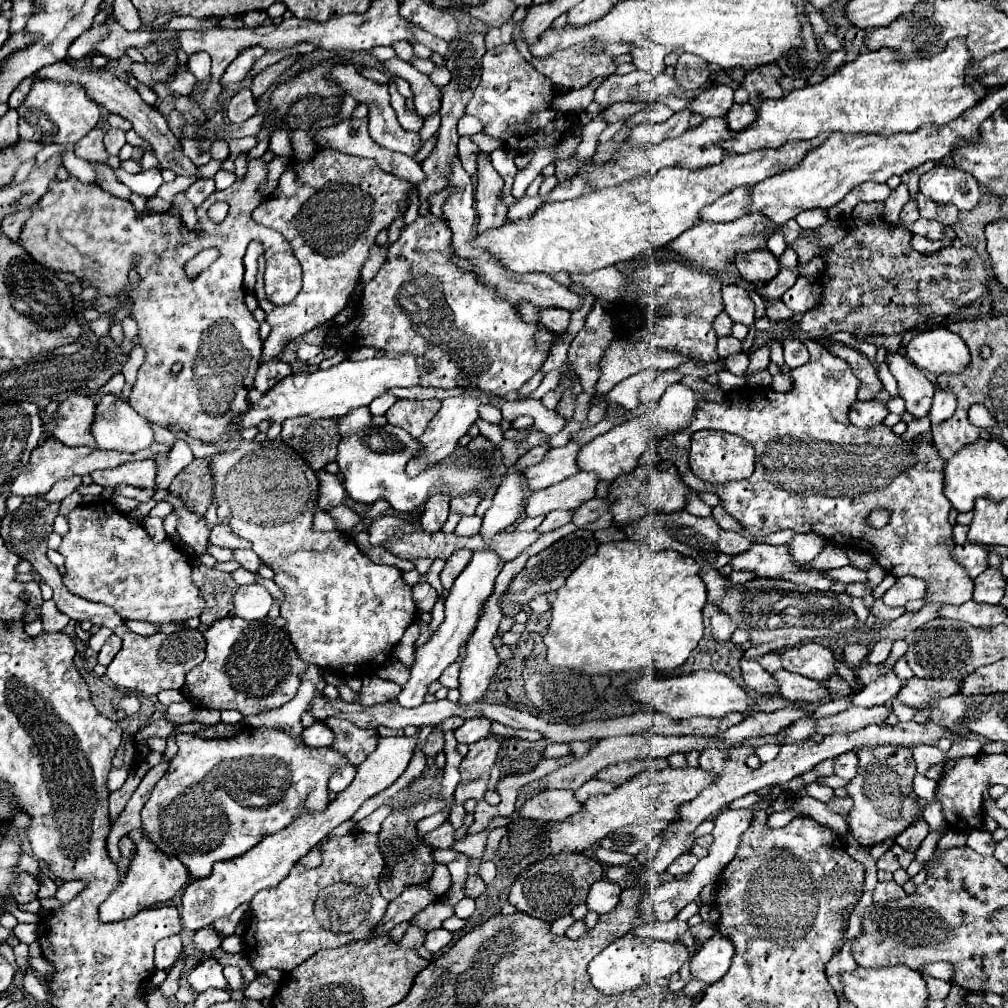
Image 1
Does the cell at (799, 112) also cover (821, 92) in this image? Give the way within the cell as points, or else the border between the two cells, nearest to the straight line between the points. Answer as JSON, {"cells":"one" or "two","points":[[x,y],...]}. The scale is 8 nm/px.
{"cells":"one","points":[[815,99]]}

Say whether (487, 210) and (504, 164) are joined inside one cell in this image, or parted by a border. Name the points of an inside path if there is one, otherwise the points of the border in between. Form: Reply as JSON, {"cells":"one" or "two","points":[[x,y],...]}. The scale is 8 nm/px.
{"cells":"two","points":[[489,154],[494,169],[500,174],[505,183],[504,190],[501,192],[501,202],[508,206]]}

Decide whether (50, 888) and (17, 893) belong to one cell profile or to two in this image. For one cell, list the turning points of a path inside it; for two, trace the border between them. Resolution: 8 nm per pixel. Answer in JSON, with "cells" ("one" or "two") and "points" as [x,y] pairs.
{"cells":"two","points":[[35,875],[39,883],[37,898]]}

